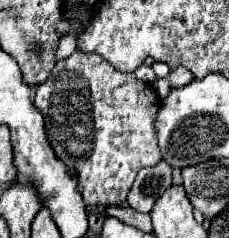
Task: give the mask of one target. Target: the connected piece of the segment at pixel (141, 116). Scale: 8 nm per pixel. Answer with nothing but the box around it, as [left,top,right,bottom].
[35,52,161,208]

